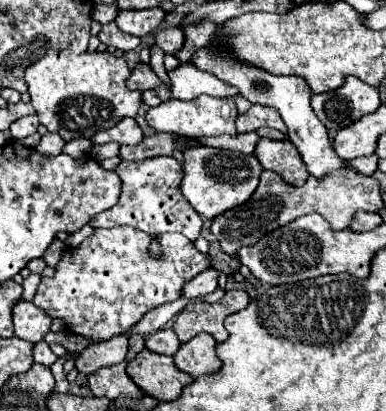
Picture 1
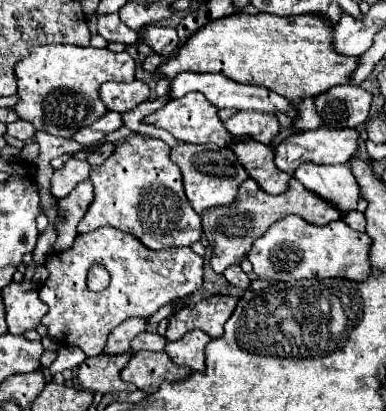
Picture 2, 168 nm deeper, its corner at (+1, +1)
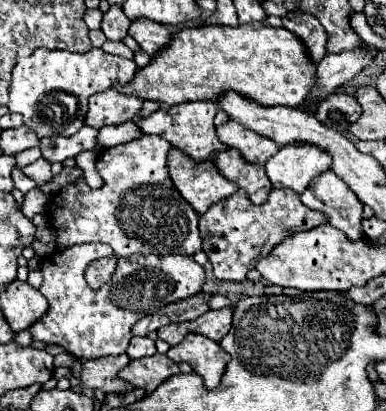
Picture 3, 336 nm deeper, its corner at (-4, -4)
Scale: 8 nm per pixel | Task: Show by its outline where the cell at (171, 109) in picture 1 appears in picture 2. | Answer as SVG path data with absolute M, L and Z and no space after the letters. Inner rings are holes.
M198 92L186 94L184 98L178 98L178 100L168 100L168 104L164 108L146 116L144 122L152 124L152 126L158 126L158 128L164 128L174 138L178 138L180 142L190 142L190 144L214 142L218 146L226 146L226 142L230 142L230 138L232 138L232 134L224 128L222 118L218 116L218 108Z

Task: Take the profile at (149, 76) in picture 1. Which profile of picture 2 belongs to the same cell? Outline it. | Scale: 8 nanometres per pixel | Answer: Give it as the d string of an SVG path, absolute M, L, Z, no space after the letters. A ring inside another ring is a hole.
M134 80L130 84L106 82L102 84L100 92L106 106L110 106L110 110L114 112L128 112L150 98L150 86L142 80Z

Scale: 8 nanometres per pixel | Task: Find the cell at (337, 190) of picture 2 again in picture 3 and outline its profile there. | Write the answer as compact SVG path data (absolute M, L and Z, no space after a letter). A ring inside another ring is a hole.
M325 171L323 175L317 175L309 183L307 191L301 195L301 201L309 209L325 213L329 225L343 231L347 239L357 241L365 237L361 227L363 203L349 189L349 185L341 181L333 171Z

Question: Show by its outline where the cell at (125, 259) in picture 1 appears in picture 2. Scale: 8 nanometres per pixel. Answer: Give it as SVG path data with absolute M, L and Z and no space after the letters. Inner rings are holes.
M104 226L98 230L92 230L88 234L78 234L74 240L74 246L64 252L54 252L46 260L46 268L50 272L48 280L40 286L38 294L40 300L50 306L50 310L44 314L42 324L48 326L48 334L54 336L62 344L74 344L80 350L84 350L86 356L100 356L108 334L118 328L128 318L148 318L150 314L158 312L162 306L174 302L176 298L190 296L202 286L202 256L192 252L192 248L164 248L164 250L150 250L142 246L142 242L134 234L120 232L112 226ZM92 266L104 266L110 274L110 284L102 292L90 292L86 286L86 278Z

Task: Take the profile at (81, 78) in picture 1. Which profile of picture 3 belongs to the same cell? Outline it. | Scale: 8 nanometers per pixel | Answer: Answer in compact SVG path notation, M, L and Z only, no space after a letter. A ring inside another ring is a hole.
M35 49L31 55L19 57L13 67L7 107L11 113L19 113L39 139L53 135L69 137L83 127L89 97L109 89L115 81L121 85L129 83L135 69L137 65L131 59L109 55L103 49L89 49L87 53Z

